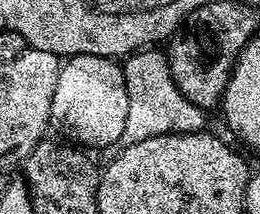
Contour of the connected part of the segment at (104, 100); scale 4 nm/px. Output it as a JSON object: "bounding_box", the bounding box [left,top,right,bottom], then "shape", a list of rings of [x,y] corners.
{"bounding_box":[51,55,127,148],"shape":[[[79,55],[68,58],[60,66],[52,99],[51,121],[70,138],[67,138],[70,142],[86,148],[118,144],[123,138],[127,114],[127,83],[122,66],[114,58]]]}

